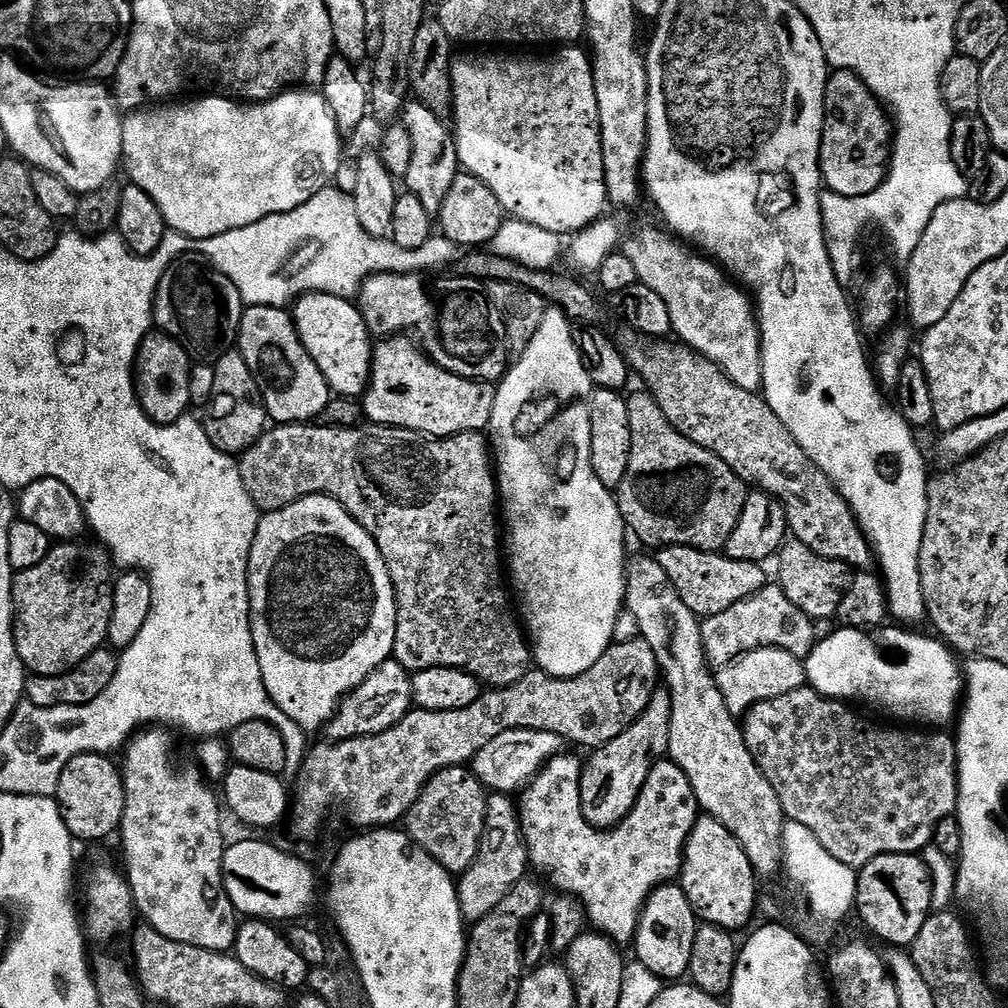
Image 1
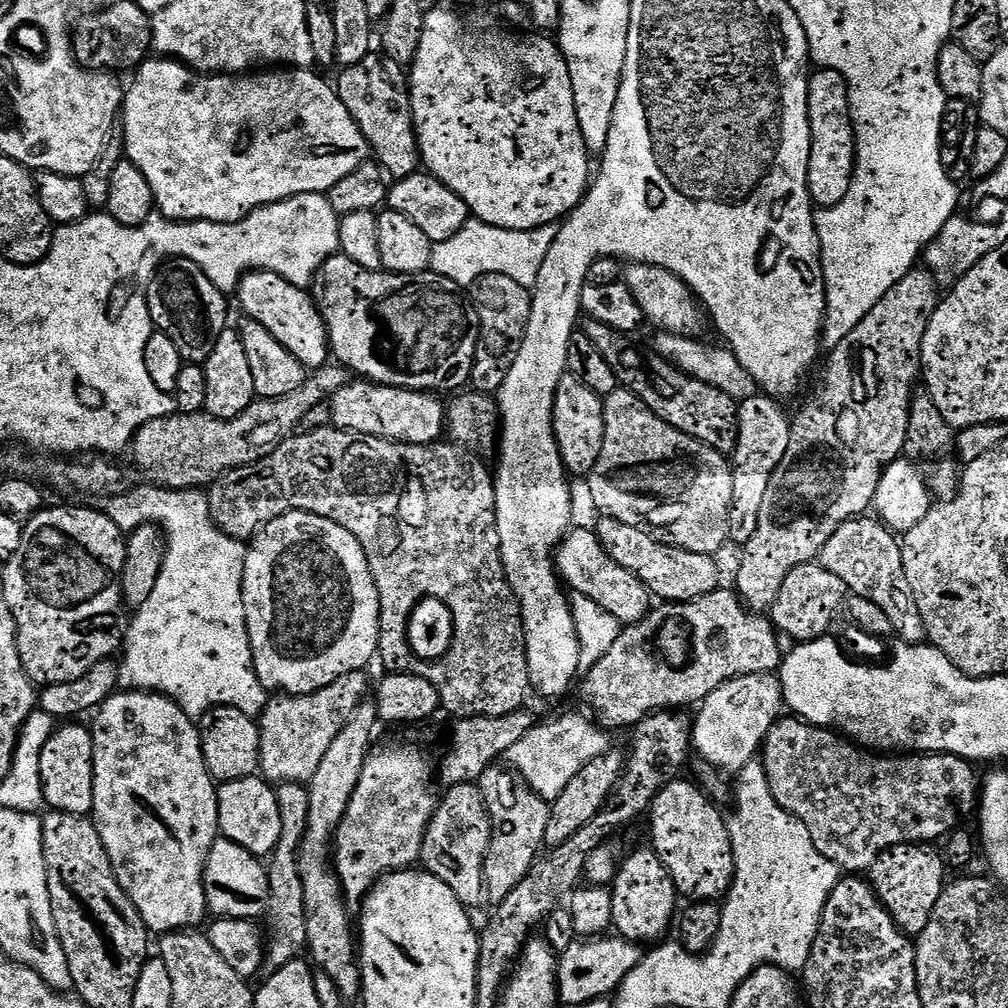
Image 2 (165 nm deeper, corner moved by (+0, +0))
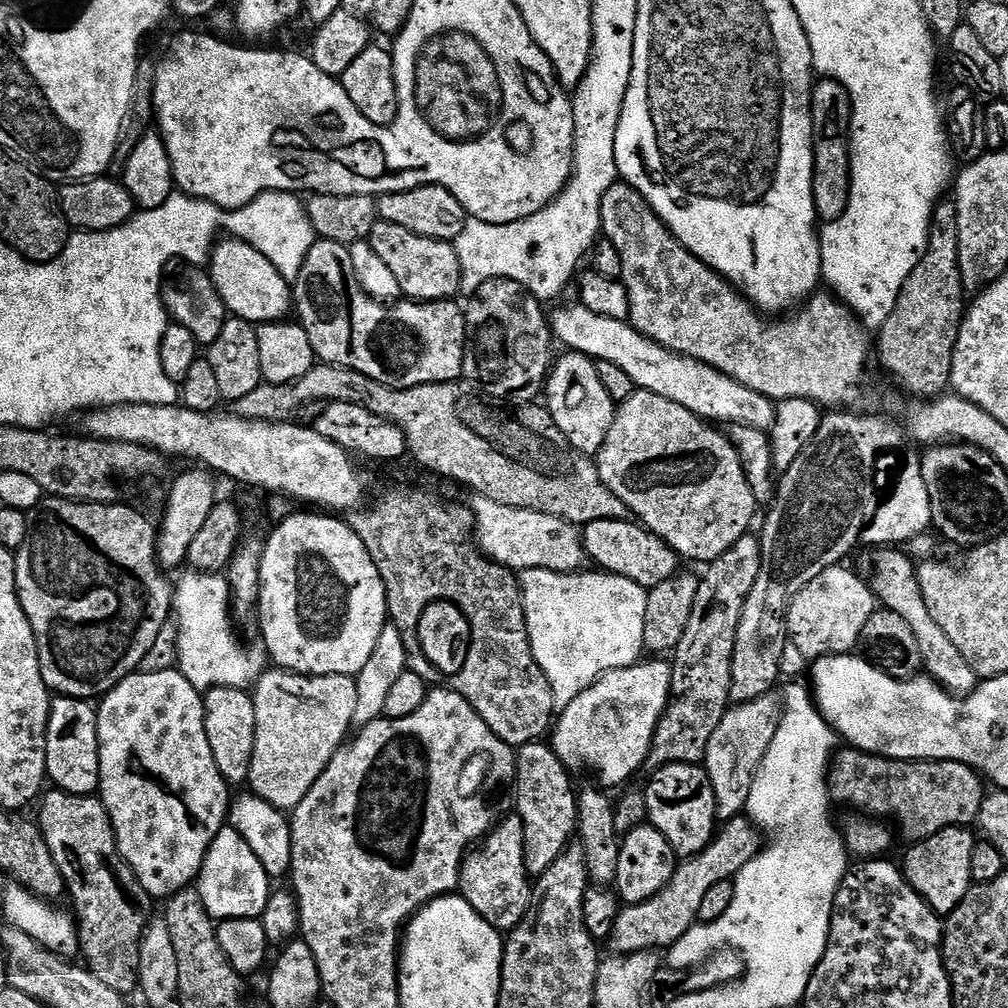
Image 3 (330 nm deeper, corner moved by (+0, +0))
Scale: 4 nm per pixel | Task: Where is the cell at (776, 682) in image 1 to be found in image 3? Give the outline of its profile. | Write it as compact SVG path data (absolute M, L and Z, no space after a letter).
M772 694L759 696L745 704L729 707L722 722L718 722L718 730L714 730L714 736L710 738L710 746L704 755L702 767L707 770L712 783L716 815L721 821L732 820L745 811L754 774L770 742L774 742L774 734L780 725L782 704L774 697Z

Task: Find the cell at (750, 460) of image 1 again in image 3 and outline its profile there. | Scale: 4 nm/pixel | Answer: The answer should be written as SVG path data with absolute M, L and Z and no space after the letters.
M883 547L874 553L874 576L870 578L873 595L881 605L906 620L917 640L916 654L921 657L925 673L937 683L943 685L953 695L968 695L979 684L980 678L970 666L962 652L933 622L925 600L922 598L921 586L916 578L916 566L913 559L901 549Z

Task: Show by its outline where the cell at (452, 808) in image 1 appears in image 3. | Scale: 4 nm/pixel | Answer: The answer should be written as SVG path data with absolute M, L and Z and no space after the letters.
M519 815L505 816L479 847L469 851L460 870L459 891L497 930L514 929L528 919L534 907L534 884L524 861L524 824Z

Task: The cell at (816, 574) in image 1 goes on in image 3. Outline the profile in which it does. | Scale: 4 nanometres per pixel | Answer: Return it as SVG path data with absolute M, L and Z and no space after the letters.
M844 566L821 567L813 581L794 592L794 598L788 604L788 636L792 639L797 654L805 656L808 662L821 660L823 656L849 655L855 649L852 647L859 642L860 635L865 635L871 616L878 611L878 601L869 581L855 576L848 568L840 567Z

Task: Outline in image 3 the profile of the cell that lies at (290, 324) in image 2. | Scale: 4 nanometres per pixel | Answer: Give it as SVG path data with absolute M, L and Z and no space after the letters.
M221 239L210 253L210 275L225 308L233 317L259 326L283 321L287 317L284 315L293 311L294 292L289 281L278 274L266 254L254 250L254 246L245 240Z

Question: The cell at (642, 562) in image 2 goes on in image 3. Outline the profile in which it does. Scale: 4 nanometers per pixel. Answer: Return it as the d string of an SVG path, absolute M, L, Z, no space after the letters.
M599 520L583 525L584 555L592 560L597 569L612 573L613 576L630 578L646 589L652 589L666 578L676 575L681 567L681 557L660 537L649 532L643 524L626 520Z

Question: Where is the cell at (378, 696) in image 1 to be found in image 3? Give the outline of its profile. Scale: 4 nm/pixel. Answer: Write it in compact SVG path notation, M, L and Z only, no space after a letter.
M268 670L256 681L254 691L251 693L251 698L254 702L254 726L256 729L254 730L254 758L250 762L250 774L248 775L247 787L251 789L255 795L261 796L266 802L270 802L275 808L281 810L295 810L302 802L302 798L306 798L306 794L310 794L310 786L314 786L314 782L318 782L318 778L326 770L330 758L334 758L334 754L339 750L341 744L349 739L350 731L354 726L354 709L358 707L358 686L356 685L356 677L303 676L297 672Z

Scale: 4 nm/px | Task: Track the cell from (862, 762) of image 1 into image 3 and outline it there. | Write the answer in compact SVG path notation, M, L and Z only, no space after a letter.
M848 746L843 750L835 753L834 759L831 761L828 769L828 791L831 799L836 800L840 804L849 804L850 807L856 808L857 813L863 814L869 818L888 818L884 816L892 816L891 823L898 829L902 835L908 839L908 842L915 842L917 840L925 840L930 838L934 834L938 834L942 830L947 828L958 828L961 826L972 826L980 819L980 810L982 808L982 802L986 795L986 787L984 788L985 781L982 779L980 773L975 772L970 766L966 766L962 762L954 762L953 760L888 760L885 756L875 756L869 752L857 752L855 748Z

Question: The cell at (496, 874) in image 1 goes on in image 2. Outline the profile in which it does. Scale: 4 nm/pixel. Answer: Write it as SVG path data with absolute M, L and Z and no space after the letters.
M508 766L500 767L486 768L478 781L492 819L492 841L484 863L484 891L487 899L493 902L504 900L506 894L510 894L510 890L528 876L545 847L544 835L550 811L549 801L533 792L519 772Z

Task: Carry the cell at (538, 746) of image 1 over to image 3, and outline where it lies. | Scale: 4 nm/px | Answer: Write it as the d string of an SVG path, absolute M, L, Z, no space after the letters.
M652 658L649 664L644 663L637 662L629 669L610 670L606 675L598 677L586 691L580 692L571 702L563 705L564 713L559 713L550 732L550 747L554 749L556 757L563 762L565 768L575 770L589 764L594 771L600 772L601 778L604 779L603 787L608 790L612 790L615 784L626 783L636 771L644 768L658 722L668 708L672 691L671 663L664 658Z

